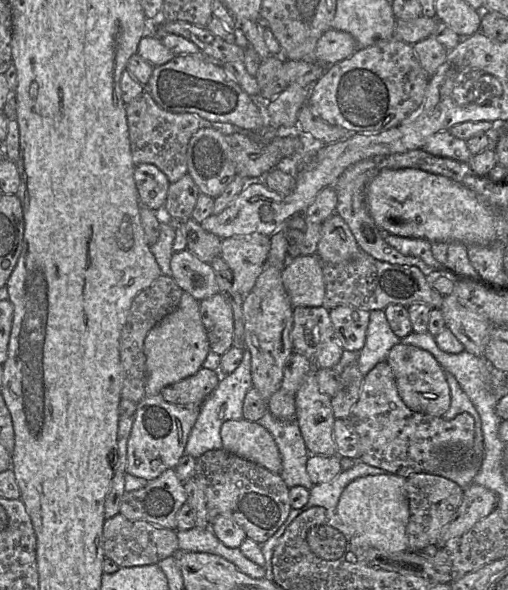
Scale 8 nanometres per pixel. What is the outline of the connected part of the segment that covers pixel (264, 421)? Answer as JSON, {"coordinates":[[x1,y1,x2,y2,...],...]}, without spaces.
{"coordinates":[[267,411,257,423,267,429,274,438,282,460,280,475,286,485,289,488,303,486,310,490,314,485,307,473,307,460,310,454,296,418,282,421]]}

